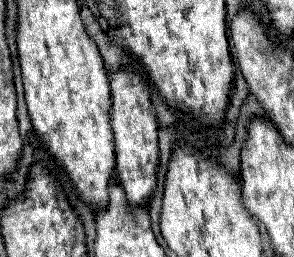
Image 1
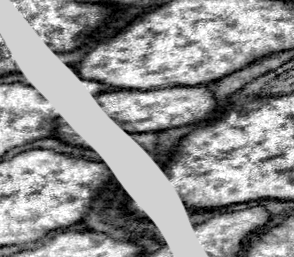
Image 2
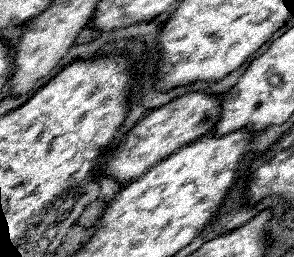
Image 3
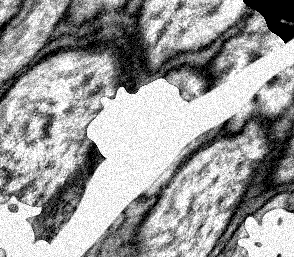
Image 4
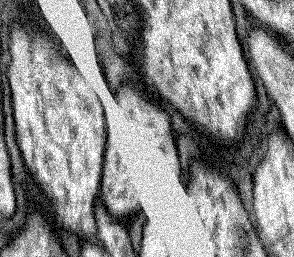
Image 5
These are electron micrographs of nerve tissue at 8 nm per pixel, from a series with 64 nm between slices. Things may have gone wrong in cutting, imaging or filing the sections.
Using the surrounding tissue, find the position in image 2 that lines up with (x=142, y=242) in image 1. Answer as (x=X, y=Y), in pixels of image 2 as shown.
(x=17, y=132)

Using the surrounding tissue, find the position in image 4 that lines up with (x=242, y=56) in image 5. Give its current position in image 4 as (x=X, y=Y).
(x=25, y=74)

